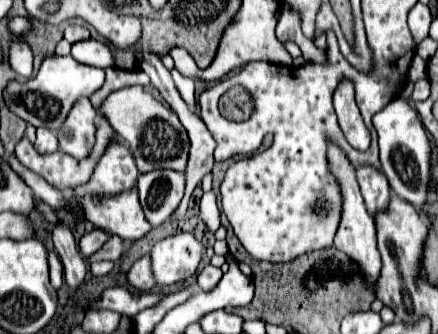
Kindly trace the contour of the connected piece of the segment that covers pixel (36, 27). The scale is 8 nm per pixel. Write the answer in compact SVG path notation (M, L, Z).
M76 17L68 19L60 25L48 25L48 23L40 23L40 21L33 21L32 31L25 36L25 39L30 44L30 49L33 52L33 76L36 76L40 65L44 59L44 55L52 55L56 43L62 39L62 33L68 25L72 23L82 23Z

